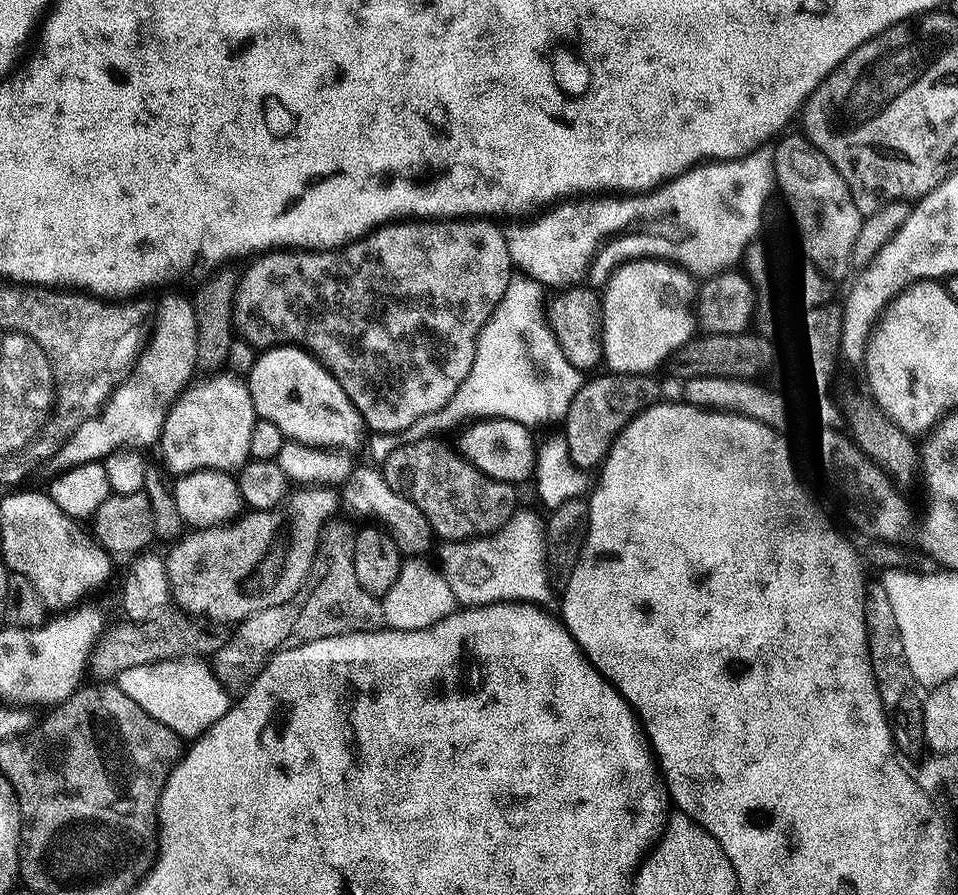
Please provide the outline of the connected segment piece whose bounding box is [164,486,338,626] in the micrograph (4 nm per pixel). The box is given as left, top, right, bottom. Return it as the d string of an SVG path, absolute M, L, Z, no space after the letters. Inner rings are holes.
M304 486L293 491L279 508L269 512L245 511L231 524L219 528L197 528L175 541L166 555L168 590L175 607L189 616L204 616L229 626L270 606L285 604L303 586L308 571L316 562L316 546L320 531L337 515L338 496L332 488Z

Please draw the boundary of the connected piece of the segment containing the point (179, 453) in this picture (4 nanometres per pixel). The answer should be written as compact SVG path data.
M216 374L205 384L193 383L181 392L166 414L158 441L163 467L179 478L198 470L235 473L250 459L250 433L257 420L256 407L243 379Z

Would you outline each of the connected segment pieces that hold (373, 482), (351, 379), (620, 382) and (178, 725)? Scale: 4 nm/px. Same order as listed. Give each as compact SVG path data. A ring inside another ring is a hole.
M353 467L352 473L339 489L338 496L343 507L345 504L350 511L357 512L360 516L369 516L372 519L369 521L383 528L392 537L401 554L424 554L428 548L428 542L434 538L432 528L428 525L422 510L418 510L418 506L414 506L414 502L407 496L392 489L379 467Z
M405 218L399 222L393 222L390 224L381 224L379 228L372 229L368 235L364 236L360 240L353 240L351 244L345 244L344 247L335 250L273 250L271 252L265 252L257 255L255 259L251 261L252 264L244 273L239 273L236 282L236 292L232 295L232 327L235 335L240 336L248 344L253 344L256 350L263 350L266 348L278 348L281 346L295 346L304 349L309 352L313 358L323 368L328 371L329 374L342 386L342 390L346 390L346 398L350 398L350 402L354 402L354 406L358 410L358 414L364 420L365 429L369 433L372 432L400 432L403 428L411 426L415 420L420 420L423 416L428 415L430 412L436 411L436 413L443 409L448 404L448 399L451 398L453 393L456 392L458 386L464 378L470 366L472 365L472 358L474 356L474 350L476 349L476 335L480 332L480 328L488 320L489 313L495 308L497 301L500 300L502 293L504 293L504 287L510 279L510 261L508 259L508 238L502 231L500 232L499 223L493 222L488 218L457 218L455 220L433 220L431 218Z
M645 373L607 374L585 381L574 400L567 407L562 421L562 435L567 442L568 452L572 460L583 468L599 465L607 455L618 433L649 405L659 401L660 388ZM564 428L564 429L563 429Z
M200 658L160 660L157 664L130 666L130 670L122 670L122 674L114 678L114 683L126 698L134 698L134 702L138 702L138 706L142 706L152 718L182 738L204 735L230 707L230 693L215 676L211 663Z

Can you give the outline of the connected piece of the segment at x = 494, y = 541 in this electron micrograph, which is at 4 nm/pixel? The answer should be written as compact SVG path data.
M517 510L512 513L507 521L496 531L488 533L486 536L477 536L468 540L450 540L439 545L440 548L440 561L438 561L438 567L441 575L444 576L446 583L450 586L450 590L453 591L453 598L455 603L460 606L475 606L478 604L502 604L505 602L527 602L529 604L535 604L545 610L551 609L552 603L557 603L558 596L554 591L554 585L550 579L550 573L548 571L548 565L546 563L546 532L542 527L542 520L535 516L532 512L523 512L523 510Z

